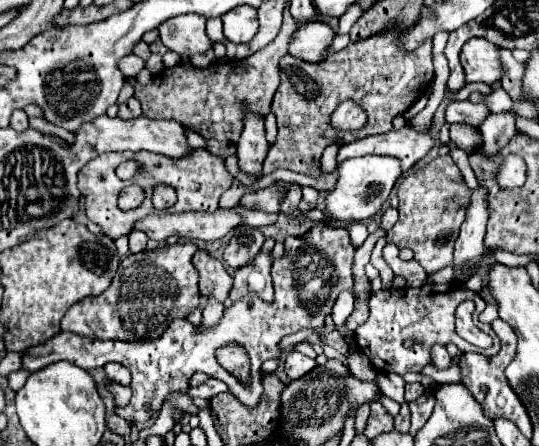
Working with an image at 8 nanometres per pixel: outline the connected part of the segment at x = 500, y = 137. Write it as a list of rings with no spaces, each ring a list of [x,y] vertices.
[[[508,110],[502,114],[488,116],[480,126],[480,134],[484,138],[484,142],[480,146],[480,154],[488,156],[488,158],[500,154],[500,150],[518,134],[516,112]]]

